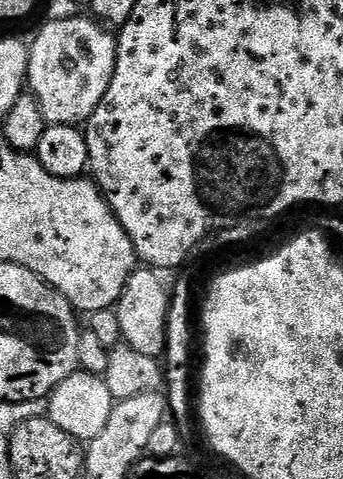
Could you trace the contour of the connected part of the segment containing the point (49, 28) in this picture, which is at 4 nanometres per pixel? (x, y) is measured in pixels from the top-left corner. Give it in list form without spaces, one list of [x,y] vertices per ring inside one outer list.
[[[87,17],[50,20],[29,45],[27,87],[36,96],[39,113],[47,123],[80,124],[89,119],[107,93],[115,72],[117,35]]]

